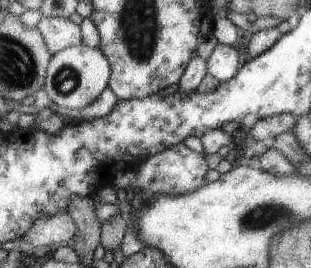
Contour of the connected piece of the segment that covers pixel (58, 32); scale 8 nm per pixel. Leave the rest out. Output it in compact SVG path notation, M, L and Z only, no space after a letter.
M42 16L36 24L50 52L59 52L82 42L80 28L65 17Z

